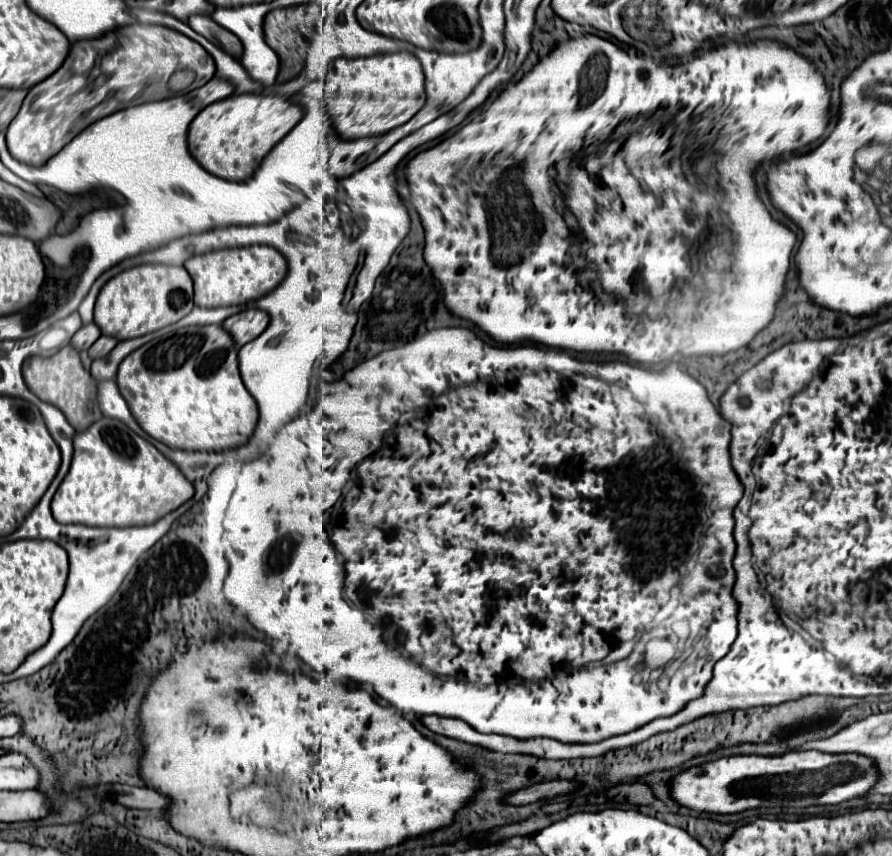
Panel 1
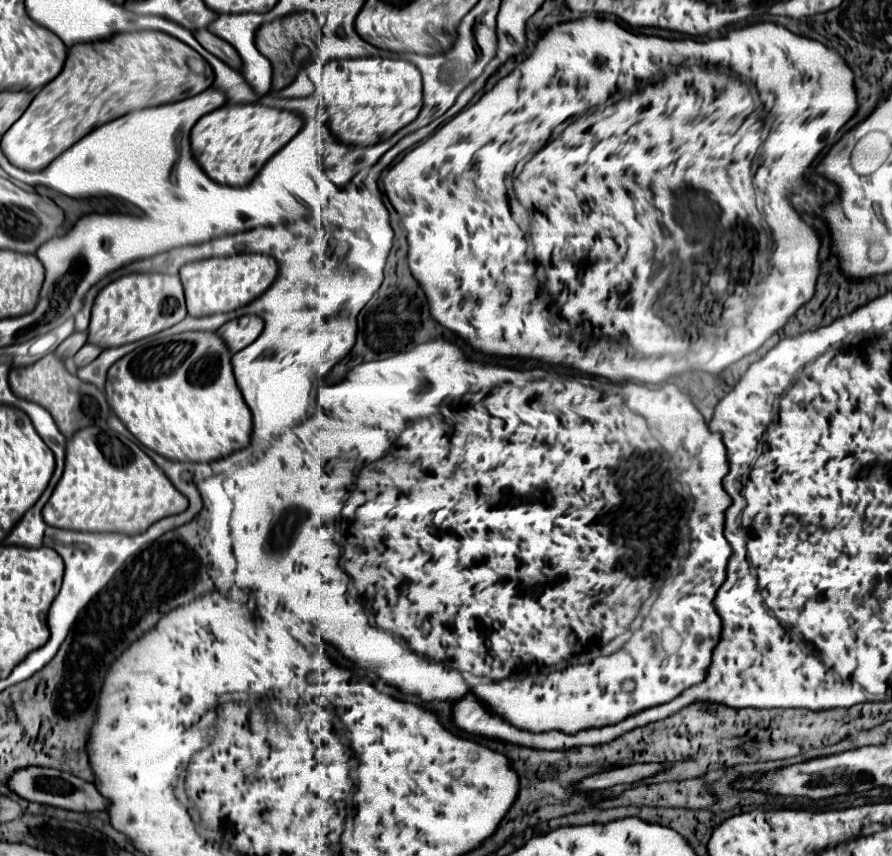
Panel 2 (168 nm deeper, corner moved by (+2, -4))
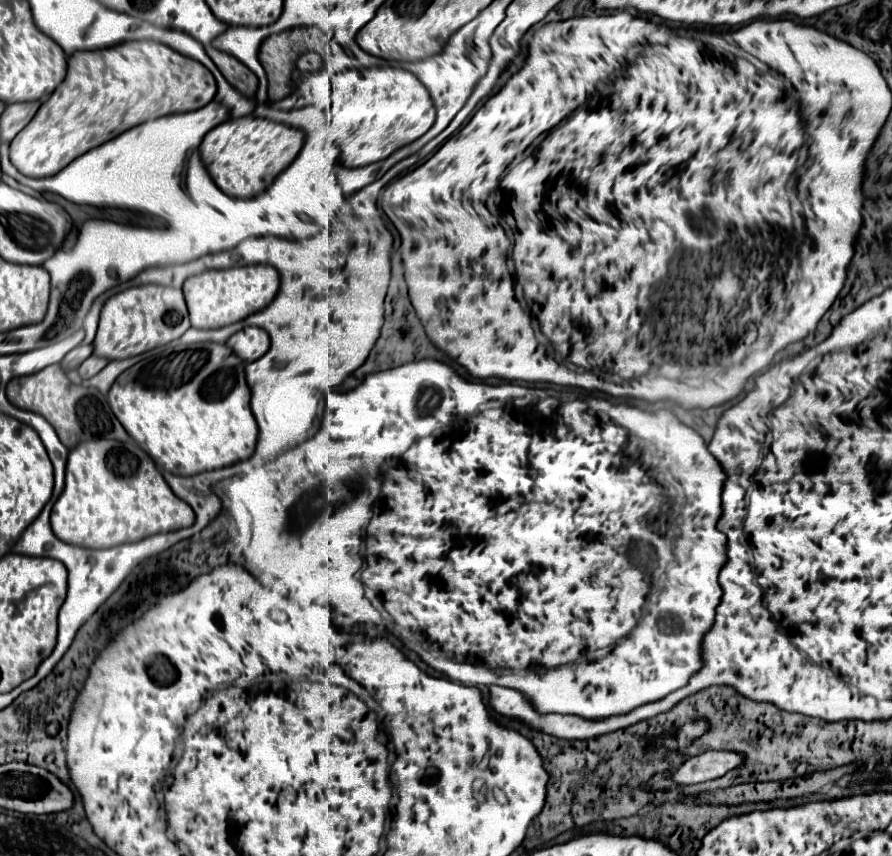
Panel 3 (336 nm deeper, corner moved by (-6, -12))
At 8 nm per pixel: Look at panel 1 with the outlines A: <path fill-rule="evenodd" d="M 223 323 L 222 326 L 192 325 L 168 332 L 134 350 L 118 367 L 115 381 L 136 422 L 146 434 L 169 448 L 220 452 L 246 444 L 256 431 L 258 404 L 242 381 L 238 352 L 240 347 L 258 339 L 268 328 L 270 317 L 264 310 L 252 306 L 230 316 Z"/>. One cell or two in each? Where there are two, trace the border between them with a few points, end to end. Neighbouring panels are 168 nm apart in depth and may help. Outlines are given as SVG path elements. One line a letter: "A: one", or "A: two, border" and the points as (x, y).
A: two, border (222, 325), (230, 337), (238, 349)

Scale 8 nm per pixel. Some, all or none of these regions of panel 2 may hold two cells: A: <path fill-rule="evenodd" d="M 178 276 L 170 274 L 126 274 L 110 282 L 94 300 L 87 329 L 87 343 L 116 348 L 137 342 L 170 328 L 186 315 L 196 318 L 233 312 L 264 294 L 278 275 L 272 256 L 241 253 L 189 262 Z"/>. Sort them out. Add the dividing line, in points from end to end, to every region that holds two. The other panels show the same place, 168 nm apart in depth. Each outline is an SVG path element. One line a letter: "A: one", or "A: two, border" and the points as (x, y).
A: two, border (180, 278), (183, 296), (187, 314)

